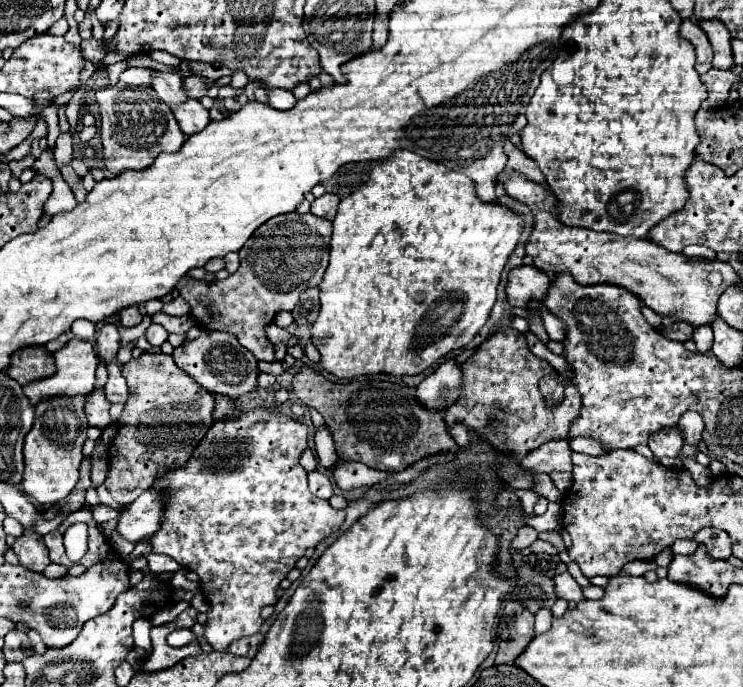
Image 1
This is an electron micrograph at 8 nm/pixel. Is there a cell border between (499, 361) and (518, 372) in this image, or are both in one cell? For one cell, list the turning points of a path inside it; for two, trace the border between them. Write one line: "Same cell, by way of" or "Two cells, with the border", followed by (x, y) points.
Same cell, by way of (509, 365)

